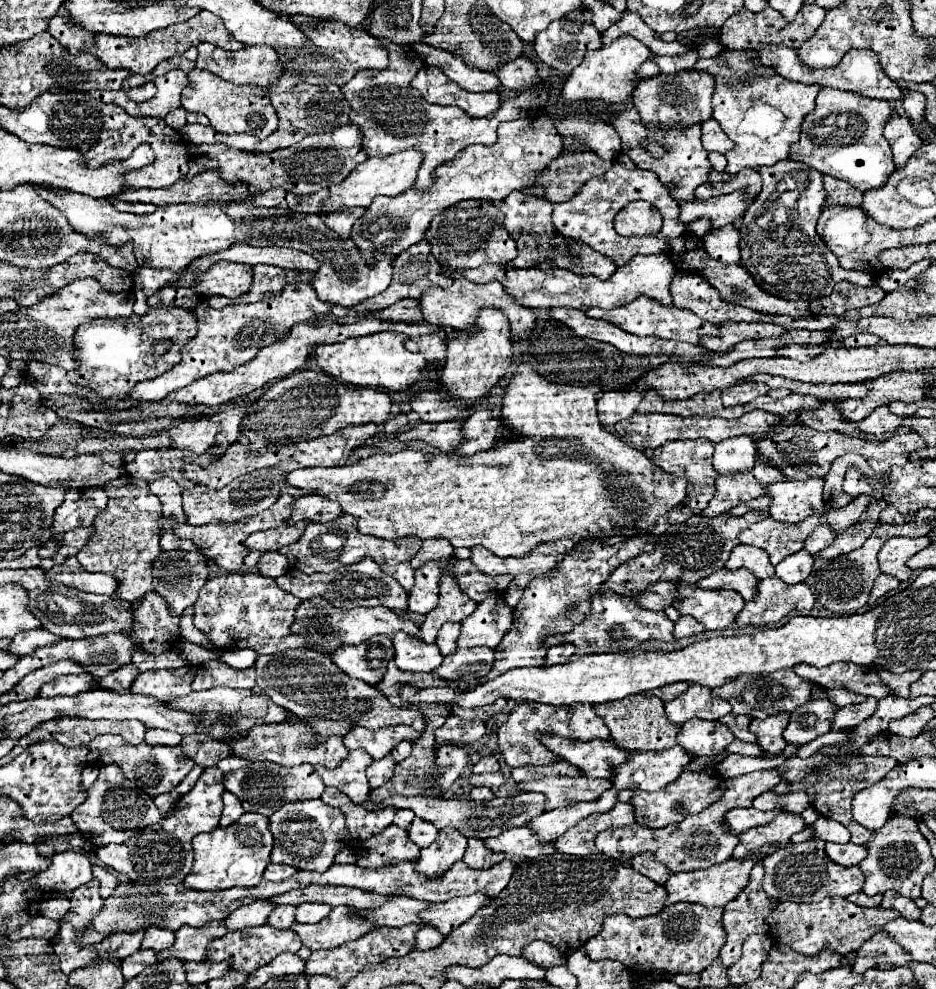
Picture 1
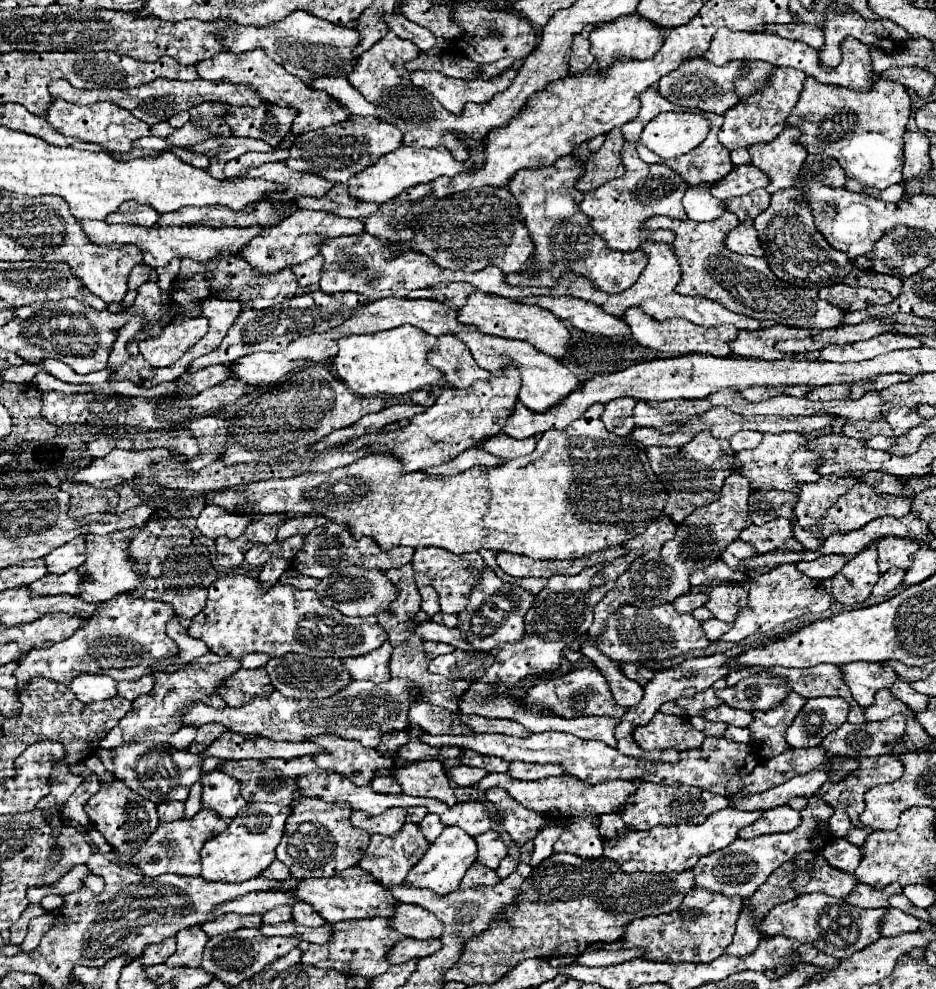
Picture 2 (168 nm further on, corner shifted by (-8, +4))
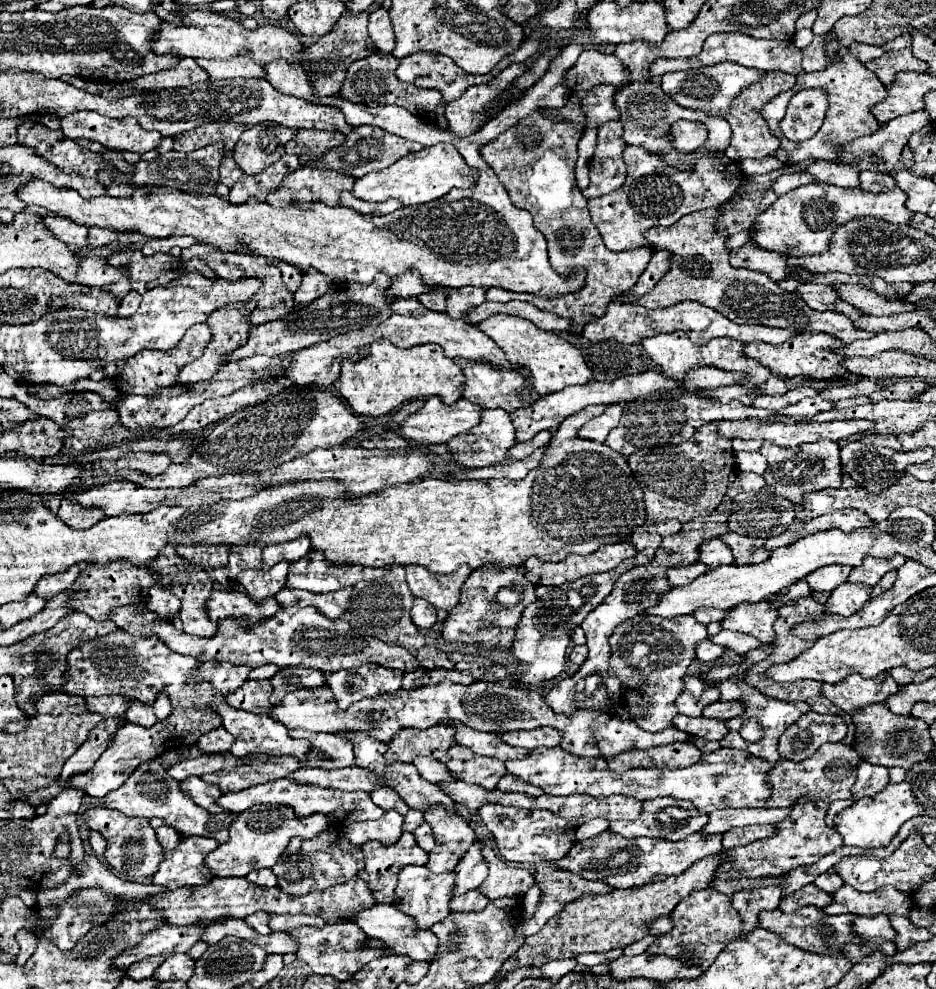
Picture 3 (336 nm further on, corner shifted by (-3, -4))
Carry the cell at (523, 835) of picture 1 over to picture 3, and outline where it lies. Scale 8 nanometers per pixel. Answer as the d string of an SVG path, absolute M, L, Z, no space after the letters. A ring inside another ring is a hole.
M478 841L472 845L472 849L466 851L464 859L458 863L454 873L456 873L456 885L452 889L454 897L462 895L462 893L466 893L470 889L476 889L486 879L488 867L484 863L484 857L482 857Z

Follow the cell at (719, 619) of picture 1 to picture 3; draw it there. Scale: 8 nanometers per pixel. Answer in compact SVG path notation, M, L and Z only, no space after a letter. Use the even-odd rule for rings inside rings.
M760 601L754 605L738 605L730 611L730 617L722 621L724 629L750 633L762 643L772 643L776 639L774 621L778 619L778 609L772 609L768 601Z

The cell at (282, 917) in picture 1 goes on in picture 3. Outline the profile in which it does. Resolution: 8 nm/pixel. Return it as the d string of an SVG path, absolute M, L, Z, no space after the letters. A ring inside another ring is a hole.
M252 913L252 915L248 915L244 921L256 931L256 933L260 933L260 935L268 935L270 933L270 927L268 927L268 913Z

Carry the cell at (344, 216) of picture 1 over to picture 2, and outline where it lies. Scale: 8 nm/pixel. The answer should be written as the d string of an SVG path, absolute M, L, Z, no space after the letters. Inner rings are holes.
M295 209L281 225L263 229L261 235L257 235L245 249L241 249L237 255L251 265L253 271L257 271L261 277L273 275L279 269L285 269L293 263L303 263L317 255L319 243L325 237L339 237L339 235L355 235L363 231L361 219L345 219L327 211L309 211L309 209Z

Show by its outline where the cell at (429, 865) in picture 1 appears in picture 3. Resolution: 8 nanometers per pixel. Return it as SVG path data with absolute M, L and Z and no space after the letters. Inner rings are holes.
M404 867L398 877L396 885L396 901L394 905L414 917L418 929L430 929L434 923L440 923L444 917L448 917L448 901L452 899L452 887L454 887L454 873L432 873L428 867Z

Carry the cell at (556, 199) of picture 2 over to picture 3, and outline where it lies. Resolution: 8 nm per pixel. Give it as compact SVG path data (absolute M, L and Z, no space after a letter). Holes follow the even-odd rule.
M540 109L524 117L524 121L512 125L512 129L506 129L500 137L496 137L496 141L490 141L488 145L480 147L480 155L494 169L500 183L508 191L512 203L532 213L534 227L548 241L552 267L564 275L576 265L586 269L584 287L566 297L544 299L528 293L512 293L500 287L492 287L486 291L486 299L502 303L520 299L544 311L552 311L572 321L572 329L568 329L568 333L572 335L582 335L584 325L592 321L592 317L602 317L606 313L608 303L616 295L632 289L632 285L638 281L638 277L642 275L642 271L646 269L652 257L650 247L640 247L620 253L606 249L598 229L590 221L588 201L576 187L574 179L580 137L582 131L576 129L576 125L568 125L568 121L552 121L550 117L544 117L544 111Z

